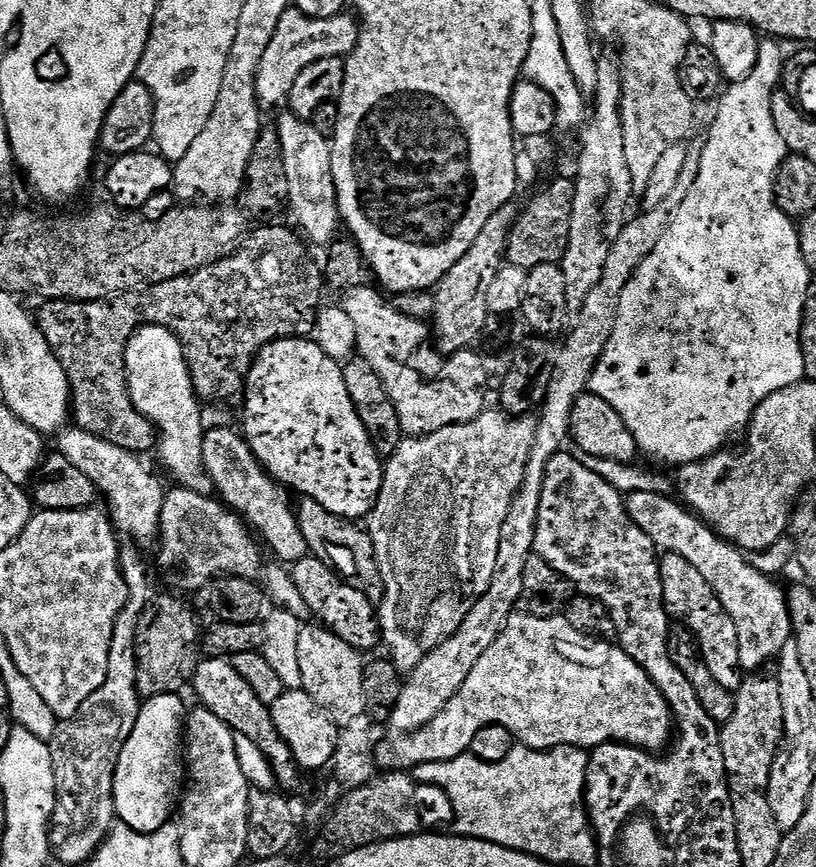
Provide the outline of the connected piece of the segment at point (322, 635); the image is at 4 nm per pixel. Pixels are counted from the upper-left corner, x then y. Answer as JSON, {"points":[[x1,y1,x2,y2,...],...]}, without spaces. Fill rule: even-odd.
{"points":[[323,626,297,630,296,646,298,670,301,671,301,689,332,720,351,721,356,711,364,704,364,664,353,645,338,638]]}

